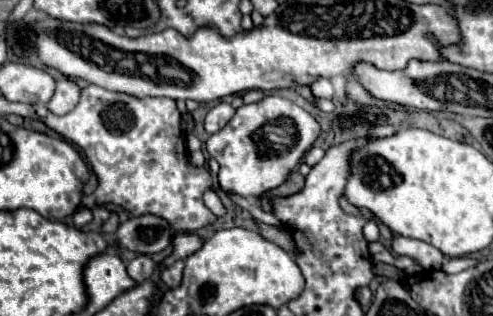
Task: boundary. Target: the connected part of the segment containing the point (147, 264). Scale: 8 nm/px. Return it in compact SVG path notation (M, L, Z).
M135 256L133 260L127 262L127 274L137 280L137 282L145 282L155 270L155 262L151 256Z

